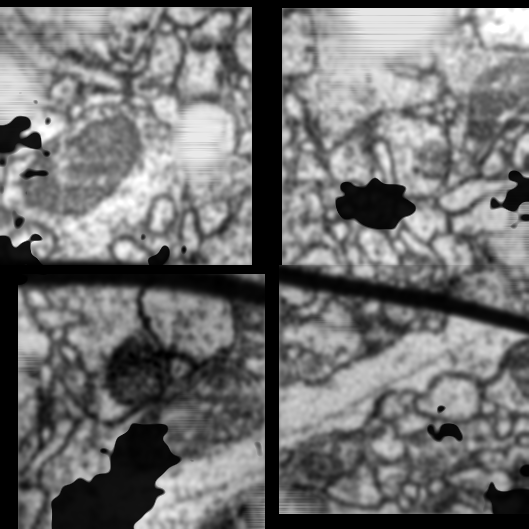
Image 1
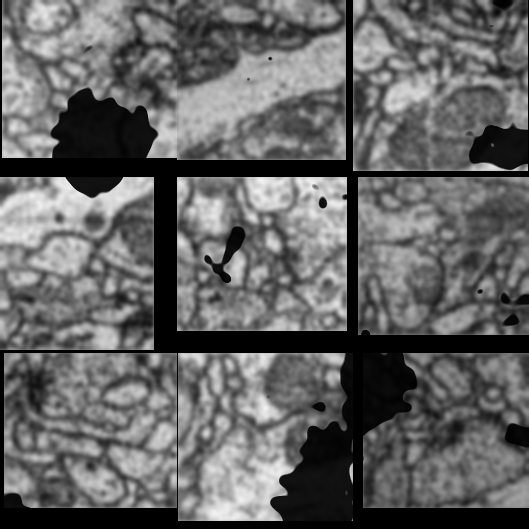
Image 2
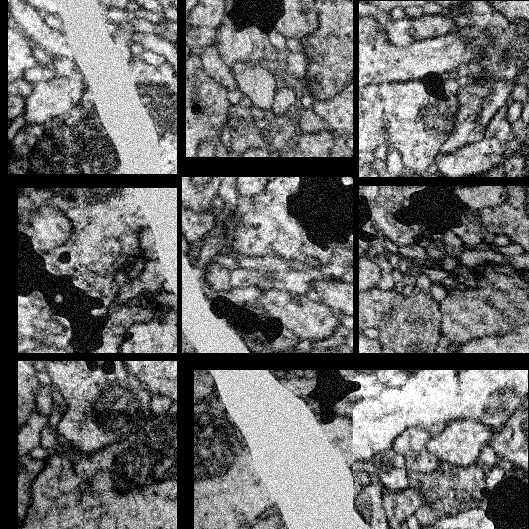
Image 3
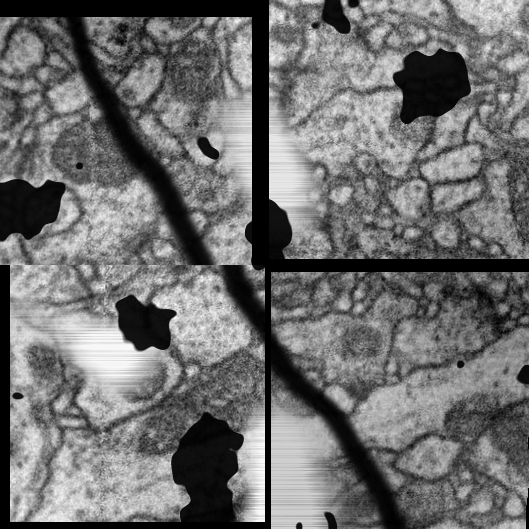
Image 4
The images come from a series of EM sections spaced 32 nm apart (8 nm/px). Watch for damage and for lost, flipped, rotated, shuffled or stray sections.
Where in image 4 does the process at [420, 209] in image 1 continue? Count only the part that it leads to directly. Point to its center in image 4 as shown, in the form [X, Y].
[411, 199]

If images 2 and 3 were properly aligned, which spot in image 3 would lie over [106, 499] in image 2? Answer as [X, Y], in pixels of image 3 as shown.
[313, 329]

